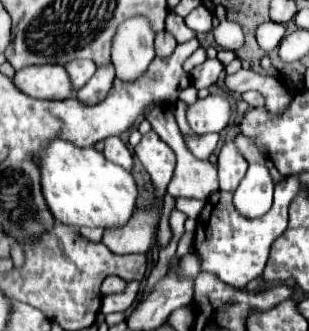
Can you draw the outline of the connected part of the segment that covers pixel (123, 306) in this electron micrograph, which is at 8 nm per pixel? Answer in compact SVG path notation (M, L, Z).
M133 282L127 286L125 292L121 294L109 294L103 298L101 312L111 314L111 312L125 312L133 306Z

